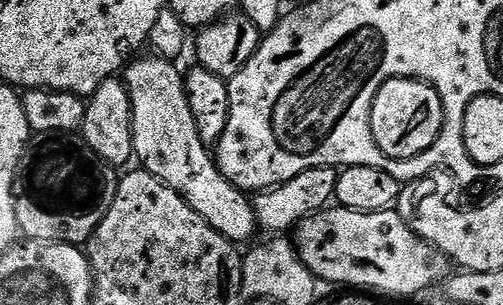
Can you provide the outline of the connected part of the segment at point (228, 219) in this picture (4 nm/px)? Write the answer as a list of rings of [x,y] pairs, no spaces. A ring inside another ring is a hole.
[[[149,56],[131,60],[124,70],[124,80],[133,105],[134,157],[142,160],[139,162],[149,173],[156,175],[156,179],[175,189],[213,229],[220,231],[220,235],[235,243],[252,240],[254,232],[259,232],[260,229],[254,213],[253,200],[241,189],[228,183],[228,179],[224,179],[224,175],[218,170],[217,160],[200,139],[200,131],[196,131],[196,119],[192,119],[192,107],[188,107],[183,70],[178,70],[179,66],[175,62],[168,61],[164,57]]]

